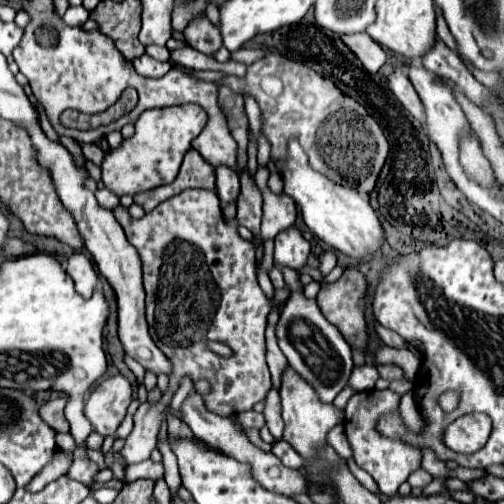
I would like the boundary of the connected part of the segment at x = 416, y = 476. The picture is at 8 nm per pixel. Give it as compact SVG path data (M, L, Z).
M418 469L409 475L407 482L412 488L423 488L427 486L432 480L433 477L428 472L423 469Z

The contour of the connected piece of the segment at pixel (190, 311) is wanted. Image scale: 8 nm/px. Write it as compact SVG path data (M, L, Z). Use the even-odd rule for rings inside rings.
M182 192L158 204L154 212L148 212L140 220L132 218L128 208L120 204L112 212L124 228L128 242L140 254L150 336L174 368L170 392L156 406L146 402L134 414L134 430L120 450L120 456L130 466L148 460L156 448L162 416L182 376L190 376L192 380L206 378L210 382L212 392L204 396L204 404L220 416L252 410L256 402L266 398L272 388L264 360L264 330L270 302L256 280L254 246L242 240L234 226L224 222L216 192ZM208 340L228 344L234 356L214 356L206 348Z

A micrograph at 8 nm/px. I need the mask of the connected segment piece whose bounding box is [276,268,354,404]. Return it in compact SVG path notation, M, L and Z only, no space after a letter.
M282 268L282 274L286 276L286 284L290 284L290 298L288 298L286 306L282 308L280 320L276 324L276 336L278 336L280 350L288 358L290 368L296 370L316 390L316 394L322 402L328 404L346 386L350 372L354 368L350 346L340 336L338 328L324 318L316 300L308 300L302 294L298 274L290 272L290 268Z

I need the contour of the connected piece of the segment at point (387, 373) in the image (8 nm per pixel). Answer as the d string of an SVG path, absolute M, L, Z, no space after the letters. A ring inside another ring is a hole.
M380 366L378 374L380 374L380 378L384 378L388 382L396 380L396 378L404 378L404 374L402 374L402 370L398 366Z

